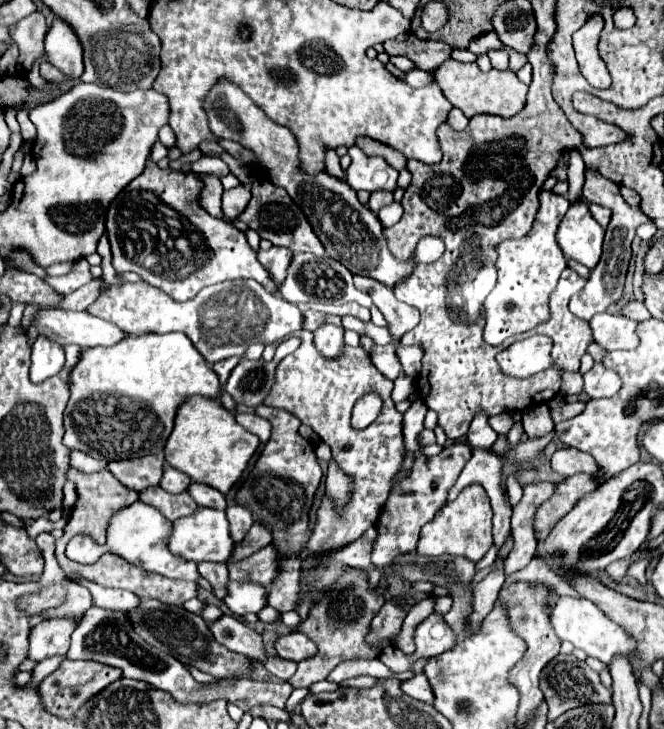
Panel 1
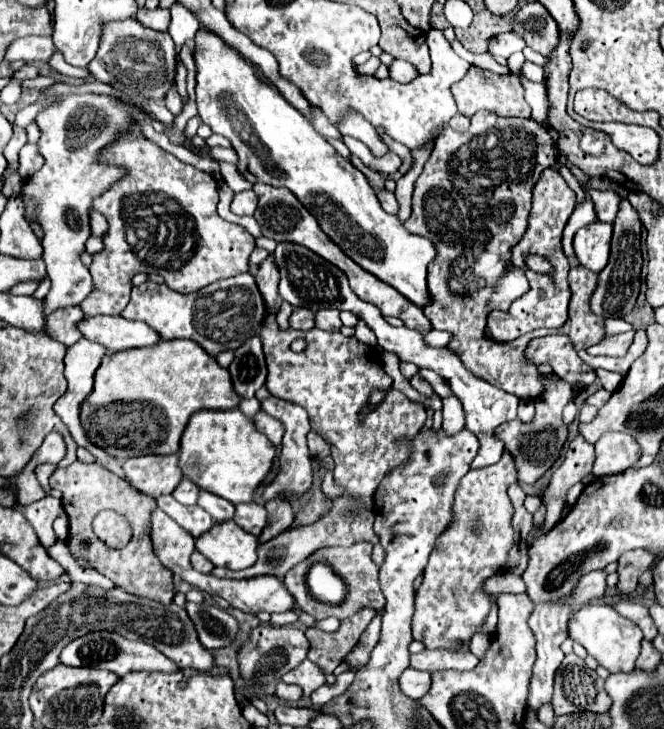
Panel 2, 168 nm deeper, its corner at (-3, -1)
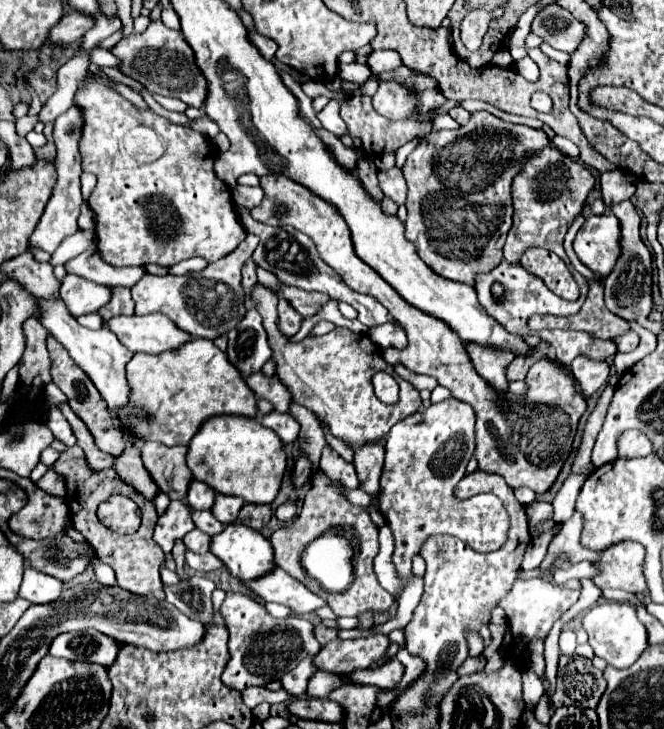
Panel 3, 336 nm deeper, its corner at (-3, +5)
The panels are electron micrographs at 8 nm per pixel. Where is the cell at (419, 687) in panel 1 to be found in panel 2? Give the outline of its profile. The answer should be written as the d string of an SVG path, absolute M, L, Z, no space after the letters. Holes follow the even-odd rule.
M407 667L401 677L399 677L399 687L401 693L411 697L411 699L419 699L421 695L425 695L431 687L431 675L427 671L417 671Z

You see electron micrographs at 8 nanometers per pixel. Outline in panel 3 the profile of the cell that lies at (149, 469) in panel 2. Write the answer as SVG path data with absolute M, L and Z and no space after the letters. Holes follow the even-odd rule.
M145 443L141 459L145 469L151 473L157 487L169 495L169 499L183 499L189 483L193 481L191 471L185 465L187 447L167 447L161 443Z

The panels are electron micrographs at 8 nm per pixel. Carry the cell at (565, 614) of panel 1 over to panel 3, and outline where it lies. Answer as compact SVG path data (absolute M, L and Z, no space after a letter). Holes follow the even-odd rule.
M605 601L589 609L583 617L583 629L589 635L589 645L593 647L595 655L605 659L609 665L617 669L625 669L637 661L637 657L647 649L647 631L645 625L639 623L635 607L629 603Z

